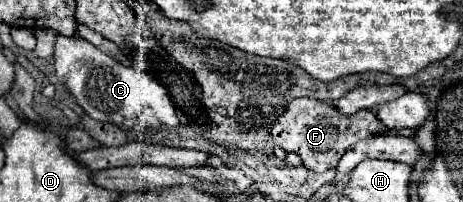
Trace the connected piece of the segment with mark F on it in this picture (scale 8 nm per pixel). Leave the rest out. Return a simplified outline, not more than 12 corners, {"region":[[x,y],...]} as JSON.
{"region":[[293,99],[273,141],[311,171],[381,133],[371,111],[341,115],[317,99]]}

